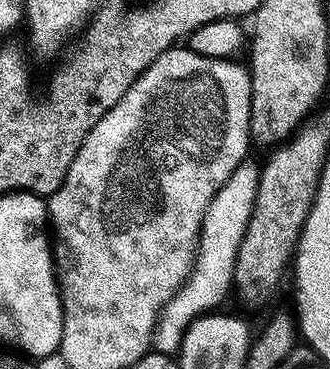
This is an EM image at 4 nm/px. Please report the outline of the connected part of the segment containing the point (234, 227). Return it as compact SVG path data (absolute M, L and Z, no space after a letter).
M242 160L240 166L232 170L228 182L224 182L224 186L220 186L220 190L212 198L198 235L198 254L194 258L194 267L190 269L190 276L164 306L158 318L158 327L154 329L152 341L153 351L177 353L190 323L198 316L215 311L221 305L218 303L229 292L231 295L236 254L240 250L240 242L244 238L244 230L248 226L248 218L252 218L252 206L256 202L260 168L257 163L254 165L252 160Z

